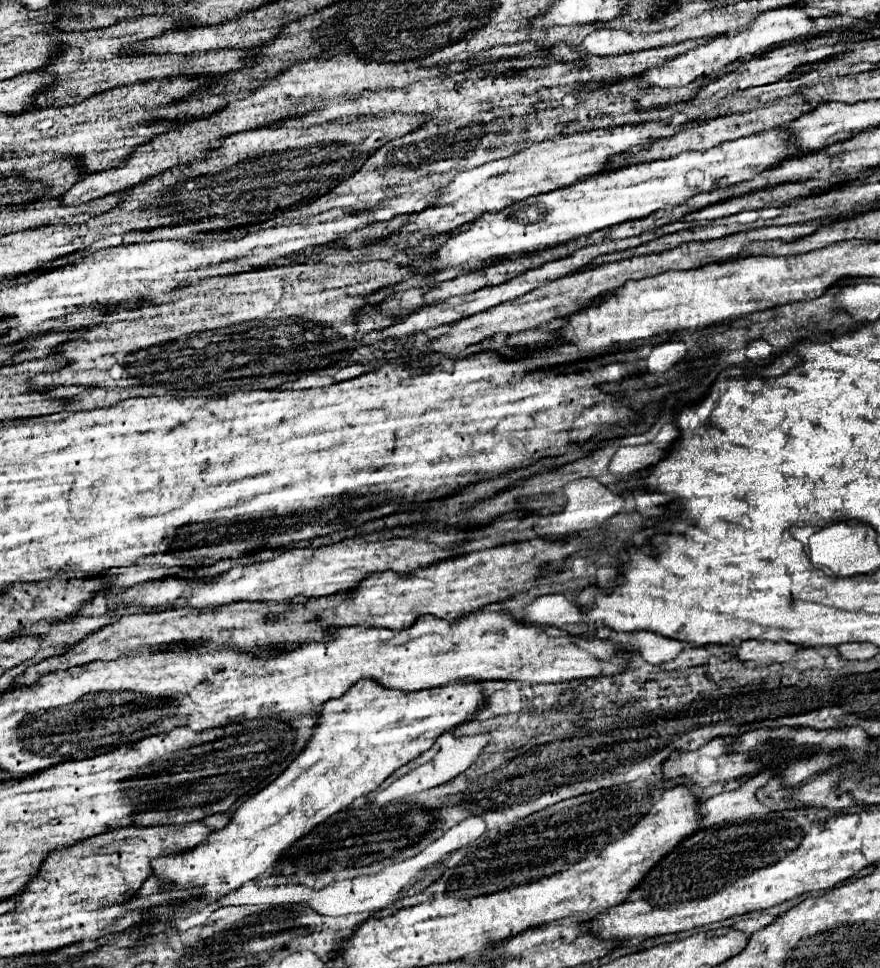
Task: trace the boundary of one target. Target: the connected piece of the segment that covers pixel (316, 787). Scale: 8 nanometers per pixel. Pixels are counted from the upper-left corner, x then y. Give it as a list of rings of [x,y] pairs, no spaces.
[[[364,679],[356,685],[352,685],[342,697],[330,699],[322,705],[322,711],[316,719],[314,733],[308,741],[308,745],[290,761],[290,765],[262,791],[246,799],[232,815],[230,823],[220,829],[212,831],[204,843],[164,855],[152,861],[152,875],[142,883],[140,893],[136,893],[128,903],[146,903],[150,899],[160,899],[160,897],[170,897],[170,895],[184,895],[184,891],[198,891],[196,895],[190,895],[184,901],[176,901],[170,897],[170,901],[162,905],[148,907],[142,915],[144,921],[140,927],[152,927],[158,923],[170,923],[178,913],[182,911],[192,911],[200,903],[212,903],[218,901],[220,897],[236,891],[242,887],[246,881],[254,881],[266,873],[278,863],[280,855],[288,851],[298,839],[308,835],[312,829],[316,829],[320,823],[328,821],[332,815],[338,811],[346,809],[352,805],[354,799],[368,795],[380,787],[380,783],[390,777],[398,767],[406,765],[420,753],[428,751],[436,737],[454,729],[456,725],[472,719],[472,715],[484,705],[484,695],[482,695],[482,685],[480,681],[456,681],[444,687],[434,687],[434,689],[424,689],[424,691],[390,691],[384,689],[382,685],[376,685],[372,679]]]

